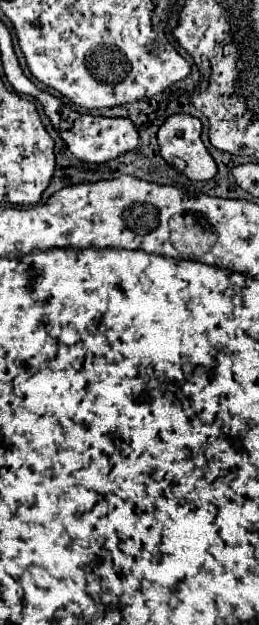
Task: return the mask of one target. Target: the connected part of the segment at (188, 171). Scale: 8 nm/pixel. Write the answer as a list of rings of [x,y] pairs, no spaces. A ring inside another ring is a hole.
[[[189,114],[169,116],[157,132],[161,156],[171,164],[173,156],[187,162],[181,170],[189,180],[211,180],[217,172],[215,160],[201,142],[201,120]]]

